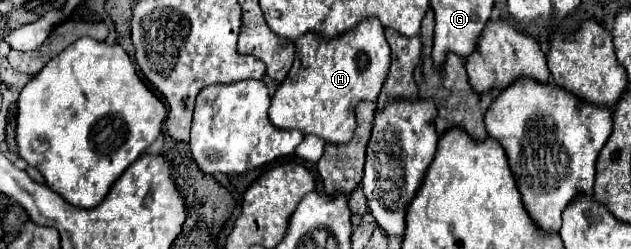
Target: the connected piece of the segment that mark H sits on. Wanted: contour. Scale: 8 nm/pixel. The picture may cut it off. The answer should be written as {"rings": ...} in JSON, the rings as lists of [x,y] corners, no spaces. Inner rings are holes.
{"rings":[[[364,19],[356,23],[350,31],[326,39],[314,31],[308,31],[296,39],[296,59],[286,79],[278,85],[272,95],[272,105],[268,109],[270,121],[274,127],[282,129],[298,129],[304,135],[316,135],[328,143],[346,143],[352,137],[356,127],[354,107],[358,101],[376,101],[382,89],[382,83],[388,73],[390,63],[390,47],[384,37],[384,29],[378,19]]]}

